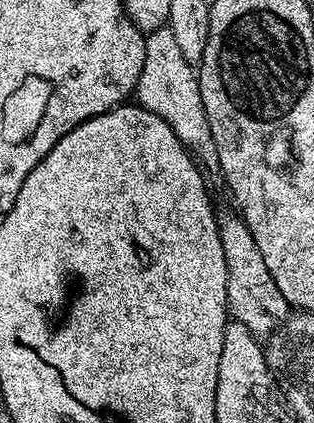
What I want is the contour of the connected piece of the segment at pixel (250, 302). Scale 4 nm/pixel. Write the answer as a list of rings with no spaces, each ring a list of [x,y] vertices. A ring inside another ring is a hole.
[[[221,214],[218,219],[228,274],[226,285],[228,314],[235,322],[246,325],[250,333],[254,333],[257,337],[268,337],[277,330],[276,322],[279,319],[284,321],[289,318],[290,308],[282,293],[278,293],[278,285],[274,285],[274,277],[270,277],[270,269],[266,269],[266,261],[262,261],[262,253],[258,253],[258,245],[254,245],[254,237],[250,237],[250,229],[239,214],[231,214]]]

